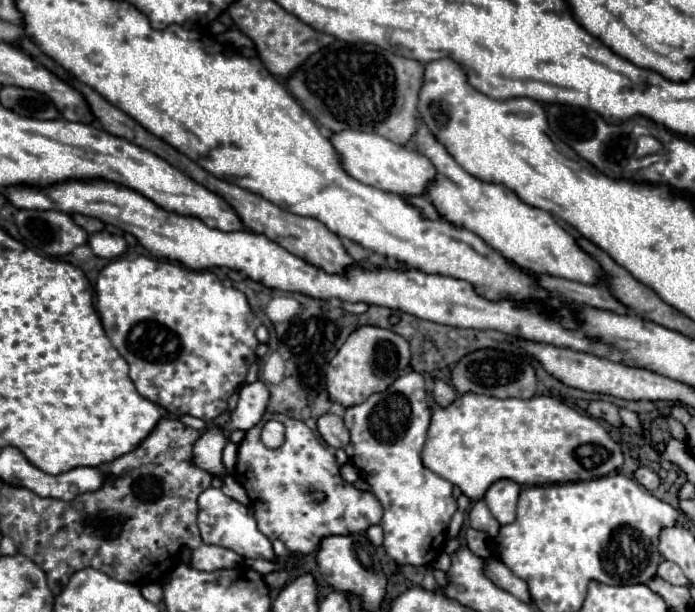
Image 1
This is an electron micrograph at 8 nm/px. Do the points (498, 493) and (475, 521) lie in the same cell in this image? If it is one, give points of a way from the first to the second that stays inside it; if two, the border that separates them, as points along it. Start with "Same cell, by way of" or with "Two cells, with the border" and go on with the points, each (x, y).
Two cells, with the border (484, 500), (486, 502), (486, 505), (488, 506), (488, 509), (490, 509), (492, 515), (498, 520), (498, 523), (500, 523), (501, 526)

